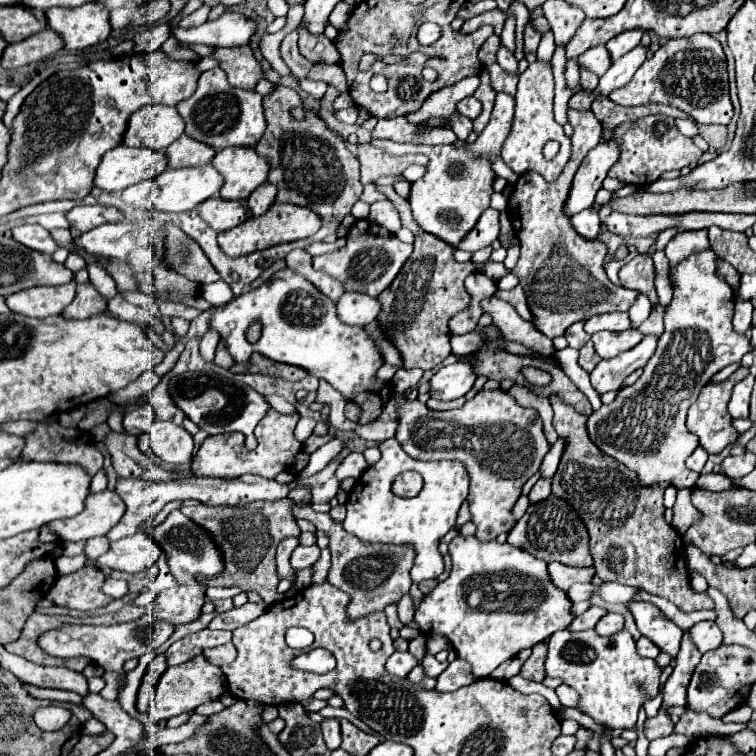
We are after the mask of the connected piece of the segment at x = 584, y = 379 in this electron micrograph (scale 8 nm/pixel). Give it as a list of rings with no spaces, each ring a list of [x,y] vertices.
[[[565,347],[565,349],[561,349],[561,351],[555,353],[555,359],[559,361],[559,365],[565,371],[565,375],[577,385],[577,389],[581,393],[587,395],[587,399],[591,401],[593,409],[599,409],[603,405],[601,403],[601,395],[597,391],[593,391],[593,387],[589,383],[589,373],[579,367],[577,357],[579,357],[579,351],[577,349],[571,349],[571,347]]]

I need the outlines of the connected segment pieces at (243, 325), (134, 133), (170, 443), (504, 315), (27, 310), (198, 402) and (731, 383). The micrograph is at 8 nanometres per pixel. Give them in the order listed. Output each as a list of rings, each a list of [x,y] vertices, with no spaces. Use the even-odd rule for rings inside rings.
[[[277,271],[257,289],[233,297],[227,305],[211,307],[209,311],[209,329],[219,333],[219,341],[227,347],[235,363],[249,363],[251,353],[261,353],[273,361],[303,367],[311,375],[331,383],[347,397],[347,401],[355,401],[363,409],[359,425],[373,421],[389,403],[391,387],[375,381],[375,371],[383,365],[383,361],[373,341],[359,327],[343,327],[337,319],[333,301],[321,295],[295,271]],[[253,323],[261,323],[261,337],[259,341],[249,343],[247,329]]]
[[[147,105],[129,117],[123,133],[123,145],[163,151],[181,135],[183,119],[175,107]]]
[[[157,421],[149,429],[153,453],[171,465],[187,465],[193,459],[193,437],[179,425]]]
[[[491,297],[491,299],[485,299],[483,311],[491,313],[493,323],[501,329],[501,335],[507,341],[521,343],[521,345],[525,345],[529,349],[535,349],[535,351],[543,353],[543,355],[553,355],[555,353],[553,341],[549,337],[541,335],[529,321],[521,319],[513,305],[503,303],[497,297]]]
[[[65,283],[57,287],[31,287],[21,293],[9,295],[5,301],[13,313],[27,317],[59,315],[77,295],[77,283]]]
[[[187,371],[171,377],[169,395],[173,403],[195,423],[199,429],[209,435],[225,433],[225,431],[241,431],[251,437],[253,427],[265,417],[271,409],[267,399],[245,383],[237,383],[231,377],[219,375],[215,371]]]
[[[737,369],[727,381],[723,383],[709,383],[697,397],[697,401],[691,405],[689,415],[687,415],[687,427],[689,431],[695,431],[699,437],[699,445],[707,451],[707,453],[721,453],[727,445],[735,443],[735,439],[739,437],[739,433],[733,429],[731,425],[731,415],[727,413],[727,403],[731,399],[731,391],[733,387],[749,375],[749,369]]]

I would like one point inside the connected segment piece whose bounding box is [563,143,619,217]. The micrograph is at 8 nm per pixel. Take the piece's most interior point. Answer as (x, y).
(588, 179)

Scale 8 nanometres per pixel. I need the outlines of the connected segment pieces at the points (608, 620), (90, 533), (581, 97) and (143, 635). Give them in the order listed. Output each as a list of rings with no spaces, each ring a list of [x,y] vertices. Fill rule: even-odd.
[[[607,613],[595,625],[595,633],[601,635],[601,637],[609,637],[609,635],[621,631],[621,629],[623,629],[623,617],[621,615],[615,615],[615,613]]]
[[[101,491],[85,499],[85,509],[69,519],[49,523],[49,529],[63,543],[87,541],[97,535],[107,535],[123,517],[125,503],[115,491]]]
[[[581,91],[571,97],[569,101],[569,107],[575,109],[589,110],[594,99],[595,96],[593,95],[593,93]]]
[[[143,615],[135,621],[117,623],[117,625],[71,625],[71,623],[65,623],[59,629],[49,629],[43,635],[39,635],[37,645],[53,657],[61,657],[61,659],[87,657],[87,659],[93,659],[103,671],[119,673],[119,683],[121,683],[119,691],[121,691],[127,683],[127,673],[123,671],[123,663],[131,657],[141,657],[141,655],[149,653],[153,649],[153,645],[155,647],[163,645],[171,633],[173,633],[173,625],[169,625],[167,621],[159,621],[153,615]]]

